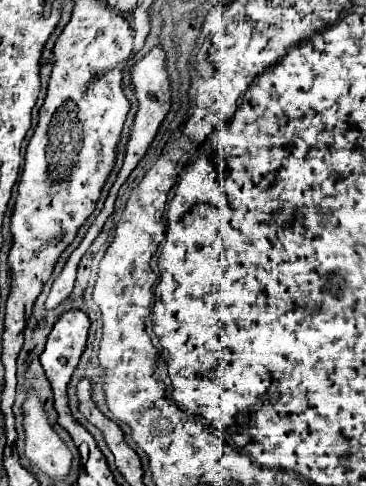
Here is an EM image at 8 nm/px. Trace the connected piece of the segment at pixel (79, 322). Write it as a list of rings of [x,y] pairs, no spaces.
[[[67,311],[63,313],[55,327],[51,329],[49,337],[47,337],[47,345],[45,345],[45,351],[41,353],[41,365],[45,369],[45,375],[51,383],[51,389],[53,389],[53,395],[55,395],[55,409],[59,413],[59,417],[67,417],[67,411],[69,411],[69,399],[67,399],[67,383],[79,363],[79,357],[81,353],[85,351],[85,345],[87,345],[87,331],[89,331],[89,317],[83,313],[83,311]]]

